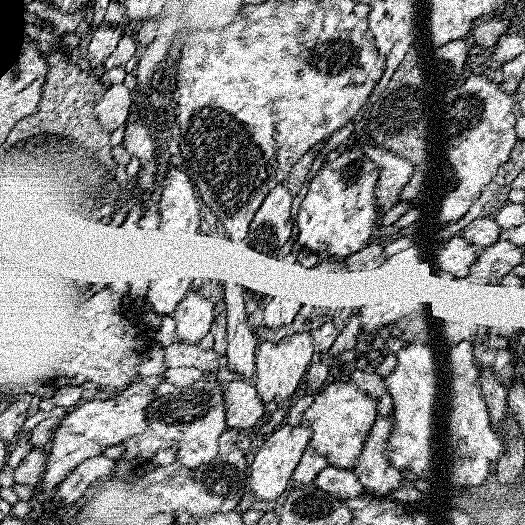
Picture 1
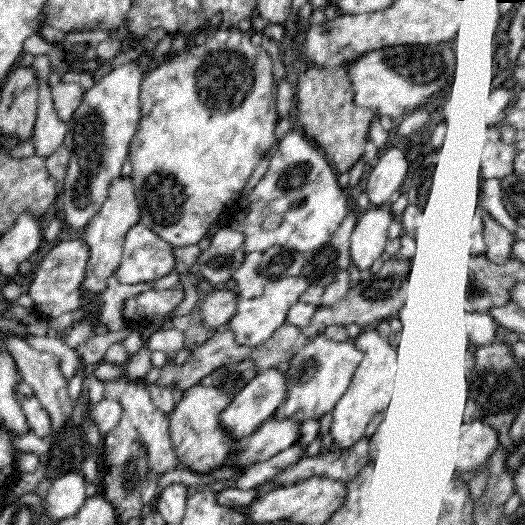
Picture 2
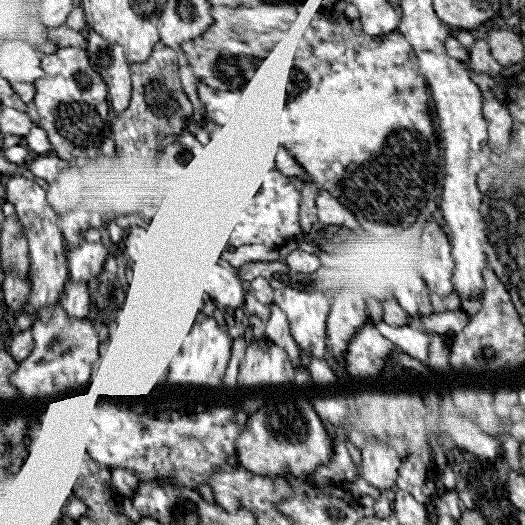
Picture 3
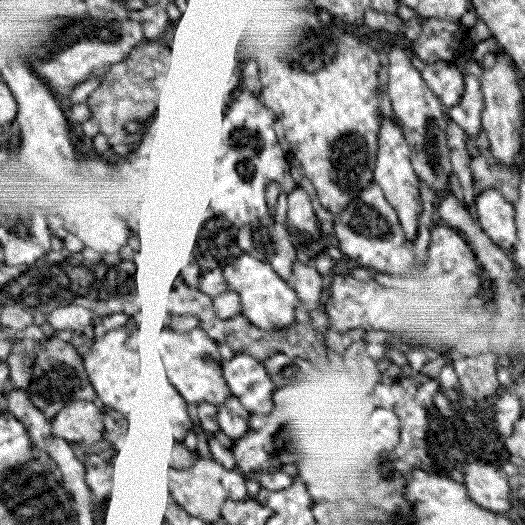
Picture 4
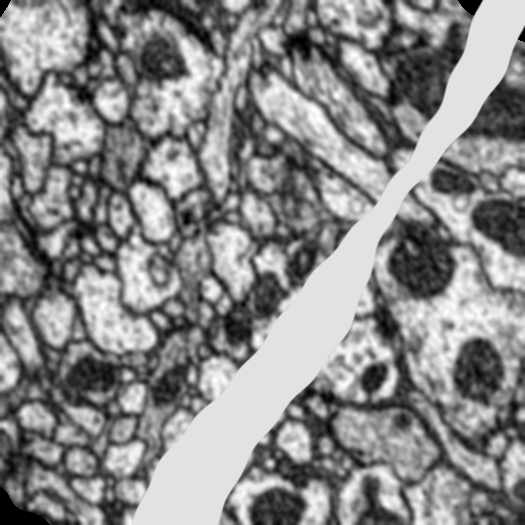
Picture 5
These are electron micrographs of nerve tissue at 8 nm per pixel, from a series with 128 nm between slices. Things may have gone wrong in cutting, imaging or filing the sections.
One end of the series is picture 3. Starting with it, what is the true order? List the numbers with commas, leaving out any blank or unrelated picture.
3, 1, 5, 2, 4

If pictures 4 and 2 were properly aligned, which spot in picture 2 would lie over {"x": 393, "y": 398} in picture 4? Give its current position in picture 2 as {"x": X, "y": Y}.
{"x": 132, "y": 403}

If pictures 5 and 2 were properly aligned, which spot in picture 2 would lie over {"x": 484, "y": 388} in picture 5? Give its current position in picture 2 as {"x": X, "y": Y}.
{"x": 235, "y": 66}

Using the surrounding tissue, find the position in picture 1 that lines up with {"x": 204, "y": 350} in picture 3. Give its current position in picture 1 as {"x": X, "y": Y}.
{"x": 415, "y": 378}

